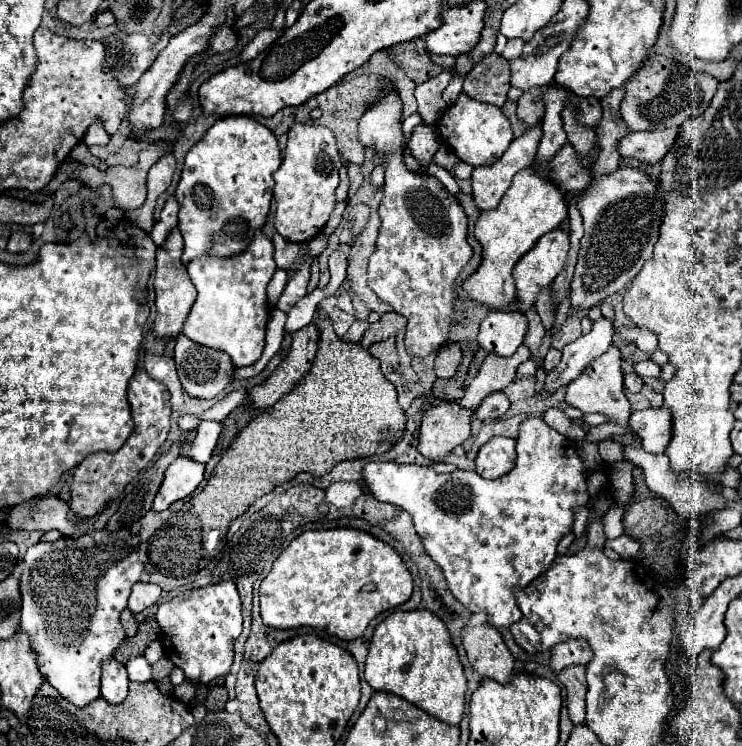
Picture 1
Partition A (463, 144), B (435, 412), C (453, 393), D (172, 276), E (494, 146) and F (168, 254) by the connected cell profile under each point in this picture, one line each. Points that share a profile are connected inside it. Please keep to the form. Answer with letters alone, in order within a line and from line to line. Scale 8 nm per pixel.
A E
B
C
D F

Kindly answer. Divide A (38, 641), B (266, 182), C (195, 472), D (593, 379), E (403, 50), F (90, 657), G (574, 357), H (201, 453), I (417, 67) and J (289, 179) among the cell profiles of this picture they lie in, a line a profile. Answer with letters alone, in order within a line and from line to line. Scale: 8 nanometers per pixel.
A F
B
C
D
E I
G
H
J

